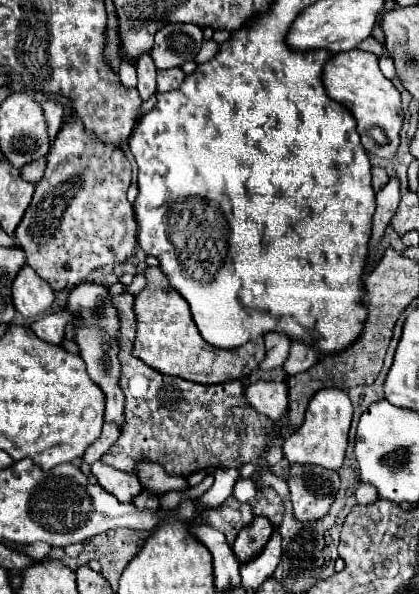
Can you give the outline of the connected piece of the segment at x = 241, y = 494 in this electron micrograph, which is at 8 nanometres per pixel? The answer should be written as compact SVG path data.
M241 478L241 480L235 484L233 496L235 496L237 500L241 500L241 502L247 502L247 500L251 500L251 498L255 496L255 486L253 486L253 482L251 482L251 480L245 480L245 478Z

